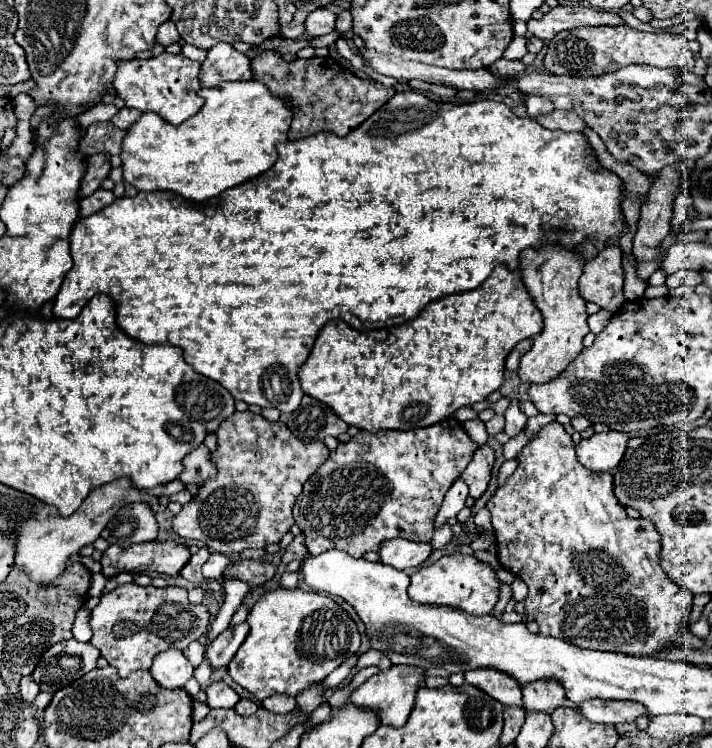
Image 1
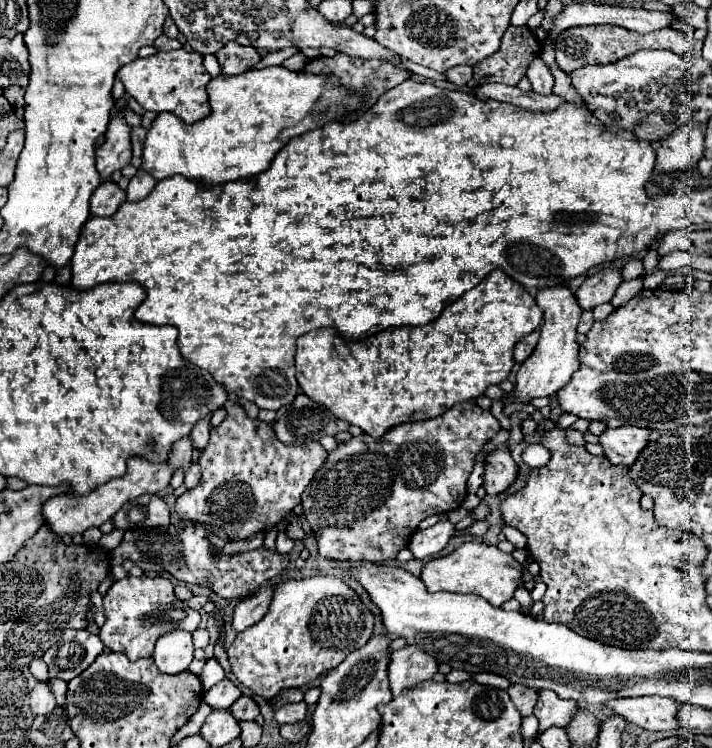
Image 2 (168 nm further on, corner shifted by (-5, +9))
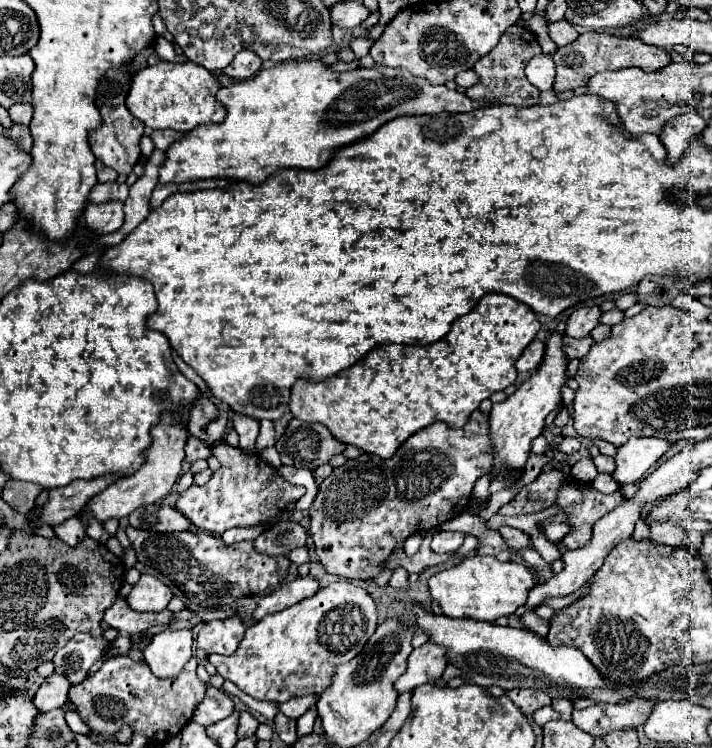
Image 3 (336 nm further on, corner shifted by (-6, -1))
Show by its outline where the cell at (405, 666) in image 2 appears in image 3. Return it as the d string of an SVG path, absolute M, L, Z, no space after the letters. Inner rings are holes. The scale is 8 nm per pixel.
M425 643L409 655L407 671L397 679L395 689L399 693L413 691L415 687L429 683L431 679L439 679L447 667L447 649L437 643Z

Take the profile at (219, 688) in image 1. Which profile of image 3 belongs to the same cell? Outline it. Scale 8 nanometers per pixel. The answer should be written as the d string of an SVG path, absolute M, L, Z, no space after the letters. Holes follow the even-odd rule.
M207 671L201 673L201 679L207 683L207 691L205 691L203 701L193 711L193 721L207 727L207 725L213 725L213 723L225 719L227 715L231 715L233 713L233 701L223 689L209 685L209 673Z

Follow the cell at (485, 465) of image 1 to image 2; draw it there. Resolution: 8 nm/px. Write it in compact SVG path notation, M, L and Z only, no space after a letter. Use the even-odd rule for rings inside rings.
M502 443L486 457L482 487L486 489L488 495L498 495L514 481L516 471L518 471L518 467L516 467L514 459L510 457L508 445Z

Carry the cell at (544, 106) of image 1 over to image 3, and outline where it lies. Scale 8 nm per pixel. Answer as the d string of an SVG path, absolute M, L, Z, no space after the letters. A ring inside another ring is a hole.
M539 53L535 55L527 67L525 67L527 79L539 89L539 91L551 91L553 89L553 79L555 79L555 63L553 55L549 53Z

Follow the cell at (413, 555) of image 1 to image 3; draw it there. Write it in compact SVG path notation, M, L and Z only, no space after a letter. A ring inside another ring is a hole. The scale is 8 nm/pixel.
M439 531L433 535L431 541L431 551L433 553L453 553L463 545L465 533L457 533L457 531Z

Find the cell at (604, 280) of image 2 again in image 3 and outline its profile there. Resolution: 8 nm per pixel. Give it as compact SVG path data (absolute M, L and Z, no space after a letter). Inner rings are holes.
M593 307L593 309L577 309L567 319L565 335L567 337L573 337L573 339L587 337L593 331L593 327L599 323L599 317L601 317L599 307Z

